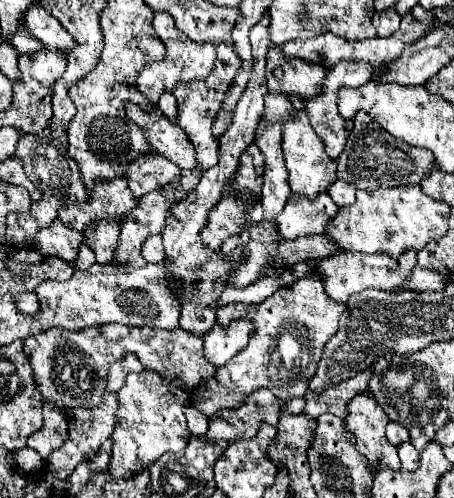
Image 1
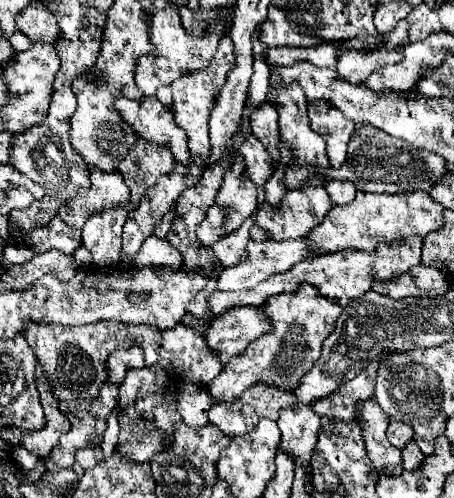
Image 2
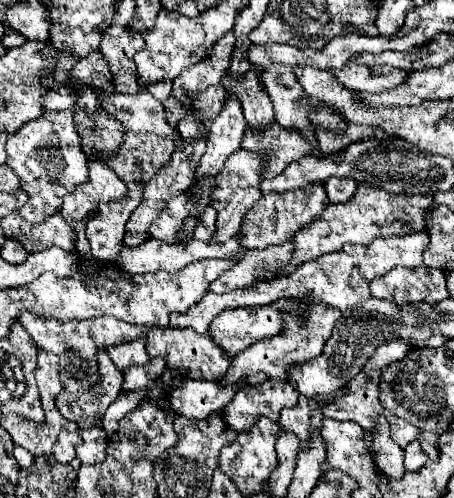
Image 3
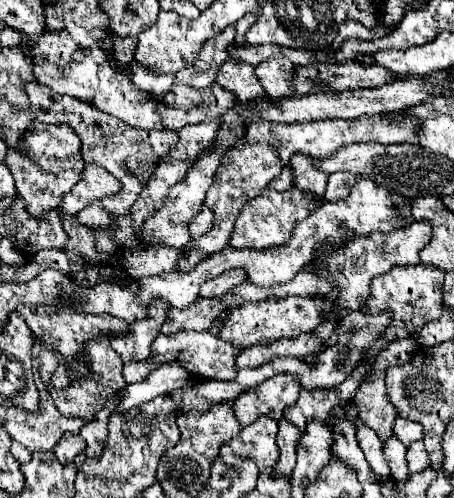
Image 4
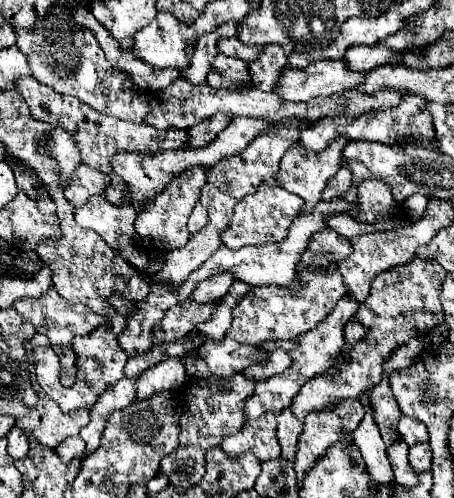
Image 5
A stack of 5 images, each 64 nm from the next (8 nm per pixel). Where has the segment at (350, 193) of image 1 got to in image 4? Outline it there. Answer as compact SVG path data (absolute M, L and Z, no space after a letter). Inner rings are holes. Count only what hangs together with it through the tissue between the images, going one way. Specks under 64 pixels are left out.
M350 172L330 174L326 192L324 192L324 200L330 200L330 202L344 200L344 196L348 196L348 192L352 190L352 184L356 184L356 176Z

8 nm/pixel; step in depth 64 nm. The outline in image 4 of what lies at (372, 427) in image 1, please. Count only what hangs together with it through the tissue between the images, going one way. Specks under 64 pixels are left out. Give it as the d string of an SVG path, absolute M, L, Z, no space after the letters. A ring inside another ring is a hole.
M390 436L384 444L384 458L392 470L392 478L394 480L406 480L408 476L408 466L406 466L406 446L402 442L398 442L394 436Z

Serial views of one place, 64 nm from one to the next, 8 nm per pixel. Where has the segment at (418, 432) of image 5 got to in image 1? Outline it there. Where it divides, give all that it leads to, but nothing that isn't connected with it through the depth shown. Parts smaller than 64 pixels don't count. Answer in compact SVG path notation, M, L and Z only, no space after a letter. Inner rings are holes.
M390 422L388 428L386 428L386 438L390 440L390 444L398 446L398 444L406 442L410 436L408 436L408 430L406 430L404 426L400 426L400 424L396 424L396 422Z

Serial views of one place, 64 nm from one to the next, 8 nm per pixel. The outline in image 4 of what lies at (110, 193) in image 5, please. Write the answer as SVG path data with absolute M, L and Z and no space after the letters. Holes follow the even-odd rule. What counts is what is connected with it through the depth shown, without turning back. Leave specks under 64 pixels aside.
M26 84L26 94L30 96L30 104L32 104L30 110L32 110L36 120L42 120L46 124L68 124L68 126L72 126L74 132L82 140L82 158L86 162L94 162L94 164L104 166L110 174L114 174L122 182L122 190L118 194L106 196L102 200L104 208L112 216L112 224L108 228L92 228L92 234L96 236L98 252L114 256L118 252L116 242L114 242L116 222L120 220L120 216L130 214L132 204L138 200L138 196L144 188L140 184L140 180L136 180L136 176L128 176L128 172L124 172L124 160L128 160L128 156L132 156L134 150L136 152L152 150L152 154L156 154L156 156L166 156L170 152L170 148L178 142L178 134L176 132L140 132L140 130L132 130L122 120L116 120L114 116L108 116L108 114L100 112L98 108L92 108L92 104L84 104L82 100L76 100L72 96L60 96L60 94L52 92L50 88L44 88L40 84Z

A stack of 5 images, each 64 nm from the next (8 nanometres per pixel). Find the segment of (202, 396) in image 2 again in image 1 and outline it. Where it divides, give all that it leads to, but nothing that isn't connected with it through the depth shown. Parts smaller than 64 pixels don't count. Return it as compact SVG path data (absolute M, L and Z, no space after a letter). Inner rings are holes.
M186 406L184 408L186 420L188 420L188 430L192 436L204 436L206 428L208 428L208 420L204 414L200 414L194 406Z

